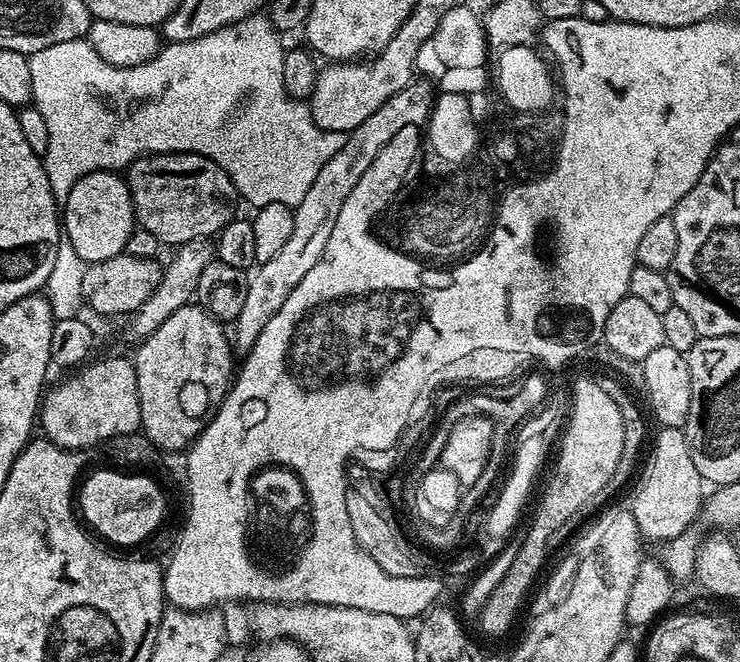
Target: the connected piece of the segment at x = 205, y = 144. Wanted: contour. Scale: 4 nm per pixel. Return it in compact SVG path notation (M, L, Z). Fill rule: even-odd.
M255 14L245 17L244 20L236 24L226 24L217 27L215 32L205 32L202 38L194 38L190 42L181 44L169 43L161 47L159 54L150 58L142 66L130 66L129 68L115 68L110 66L110 62L102 62L98 54L94 54L92 47L88 45L87 39L71 40L70 42L58 42L58 46L46 46L46 50L38 50L28 57L30 66L30 80L32 82L32 100L35 108L45 116L46 127L49 130L49 144L43 153L44 169L46 178L50 182L50 190L58 202L68 199L72 187L78 183L86 174L91 172L106 172L109 170L124 170L127 164L132 164L138 158L154 156L157 152L199 152L213 157L217 164L224 169L228 177L232 179L233 186L236 187L239 199L249 200L252 206L261 204L287 204L295 206L306 198L306 190L318 178L318 170L338 150L342 150L346 139L343 132L323 132L323 130L312 120L311 107L303 99L290 98L284 90L284 53L286 44L283 44L281 33L269 22L267 15ZM243 96L248 96L248 101L244 104L244 109L233 118L228 124L228 129L221 134L220 140L215 136L219 130L219 120L227 114L228 108L232 107Z

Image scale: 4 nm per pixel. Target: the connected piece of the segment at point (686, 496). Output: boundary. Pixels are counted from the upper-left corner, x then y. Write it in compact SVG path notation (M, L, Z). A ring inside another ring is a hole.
M661 427L658 432L632 488L630 509L645 541L667 542L678 538L678 534L697 521L700 509L696 503L703 505L706 498L702 494L704 481L698 474L698 466L694 466L694 458L690 458L683 428Z

